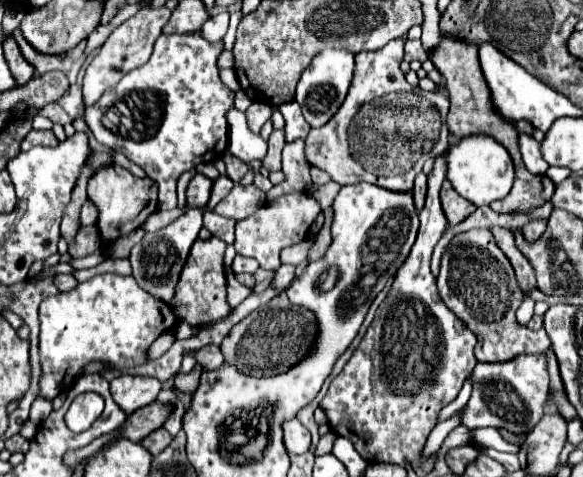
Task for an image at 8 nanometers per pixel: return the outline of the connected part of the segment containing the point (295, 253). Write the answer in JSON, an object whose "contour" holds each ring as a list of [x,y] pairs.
{"contour":[[[307,235],[301,243],[291,245],[291,247],[287,247],[287,249],[283,249],[283,251],[281,251],[281,263],[299,265],[299,263],[307,261],[307,253],[309,253],[309,249],[311,249],[313,241],[315,241],[315,235]]]}

